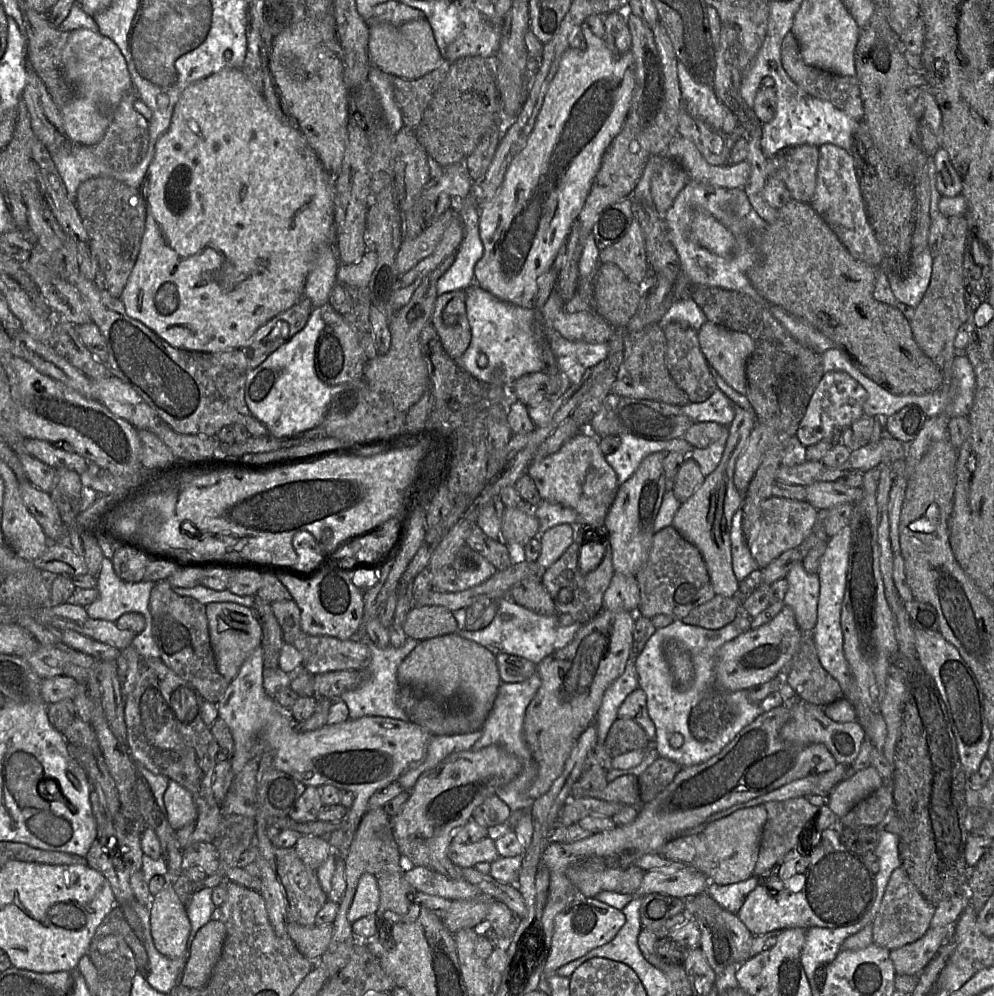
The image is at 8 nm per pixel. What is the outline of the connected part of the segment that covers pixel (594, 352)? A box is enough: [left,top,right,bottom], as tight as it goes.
[551,337,608,385]

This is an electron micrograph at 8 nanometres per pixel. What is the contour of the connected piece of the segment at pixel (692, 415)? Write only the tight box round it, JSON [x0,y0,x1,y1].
[681,388,735,426]

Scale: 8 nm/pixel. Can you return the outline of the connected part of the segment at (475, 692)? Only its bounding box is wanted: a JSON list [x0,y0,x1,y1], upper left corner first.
[397,630,502,732]

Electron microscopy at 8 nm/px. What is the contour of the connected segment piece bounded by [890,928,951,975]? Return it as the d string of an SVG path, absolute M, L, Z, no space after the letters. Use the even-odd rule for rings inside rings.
M929 928L915 942L890 951L897 975L919 975L947 940L951 929Z

